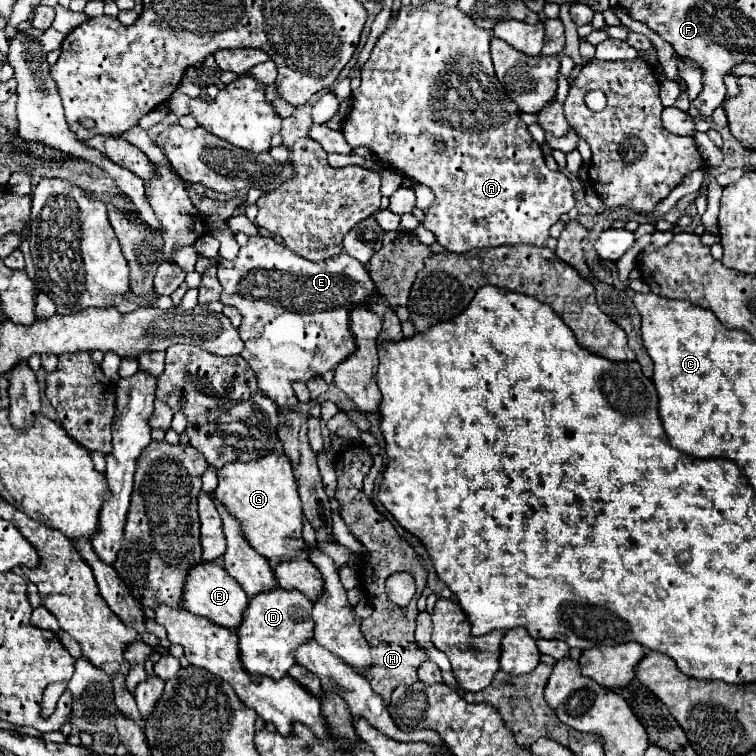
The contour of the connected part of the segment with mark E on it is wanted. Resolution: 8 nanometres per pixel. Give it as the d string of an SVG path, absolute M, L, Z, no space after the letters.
M262 236L248 238L248 244L240 248L236 260L230 262L220 258L218 280L222 284L220 302L226 306L236 306L242 312L242 324L238 332L246 346L240 356L254 370L258 388L268 394L280 408L294 408L298 404L292 382L306 384L314 376L322 376L324 372L334 370L350 354L354 354L356 342L350 332L350 312L356 306L362 306L374 292L374 282L368 268L356 258L350 258L342 252L322 262L310 262L288 250L284 244Z

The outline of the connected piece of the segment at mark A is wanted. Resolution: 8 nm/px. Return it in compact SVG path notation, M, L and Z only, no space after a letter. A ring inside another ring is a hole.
M428 2L420 8L402 6L398 18L388 24L384 34L376 40L368 62L362 66L362 84L356 92L352 92L352 110L348 112L344 126L342 126L344 138L348 140L348 144L352 148L368 146L374 152L374 156L380 158L380 162L384 166L392 166L392 168L400 170L402 174L406 174L408 178L432 188L436 202L432 208L426 210L424 226L436 234L436 240L442 248L446 248L450 252L458 252L458 254L474 250L474 248L494 248L494 246L504 246L504 244L514 246L520 242L544 246L550 226L556 224L562 214L566 214L574 208L574 194L572 194L572 184L570 184L568 176L562 172L548 170L540 146L532 140L532 136L526 130L526 124L518 118L518 106L506 96L502 84L498 82L498 78L494 74L494 66L490 60L490 38L492 38L490 32L480 30L476 24L472 24L472 20L468 20L460 8L448 8L438 2ZM436 140L446 144L446 150L442 154L434 152Z

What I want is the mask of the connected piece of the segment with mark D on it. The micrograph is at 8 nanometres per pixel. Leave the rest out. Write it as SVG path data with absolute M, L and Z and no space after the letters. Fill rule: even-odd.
M280 586L252 596L248 614L244 614L244 622L236 632L240 638L240 658L244 668L250 674L264 674L270 678L286 676L288 668L296 662L294 656L300 644L310 642L314 636L312 606L314 602L304 598L298 590L284 590Z

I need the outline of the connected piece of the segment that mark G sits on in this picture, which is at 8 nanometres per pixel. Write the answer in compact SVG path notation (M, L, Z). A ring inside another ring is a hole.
M272 452L252 462L230 462L218 470L216 498L236 514L246 540L264 558L292 560L306 552L306 542L302 538L304 510L298 496L298 482L286 454Z

